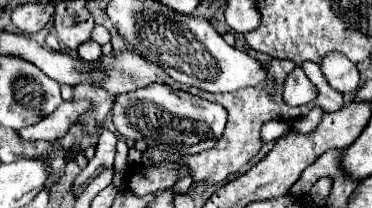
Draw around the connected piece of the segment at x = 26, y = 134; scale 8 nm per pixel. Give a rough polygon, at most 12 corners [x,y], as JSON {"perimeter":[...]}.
{"perimeter":[[63,102],[39,124],[17,134],[23,140],[57,140],[91,104]]}

